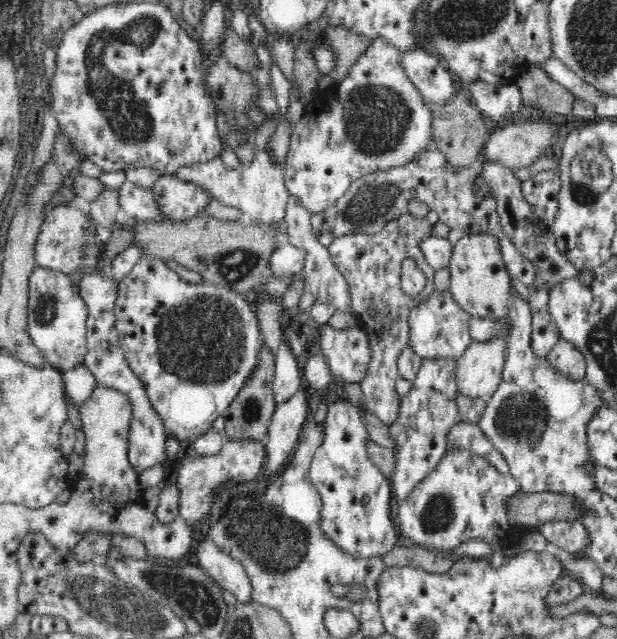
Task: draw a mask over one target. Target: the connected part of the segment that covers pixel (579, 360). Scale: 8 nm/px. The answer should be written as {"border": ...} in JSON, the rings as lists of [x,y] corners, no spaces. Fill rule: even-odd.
{"border":[[[561,336],[547,357],[561,373],[576,381],[583,381],[586,375],[587,360],[575,343]]]}

